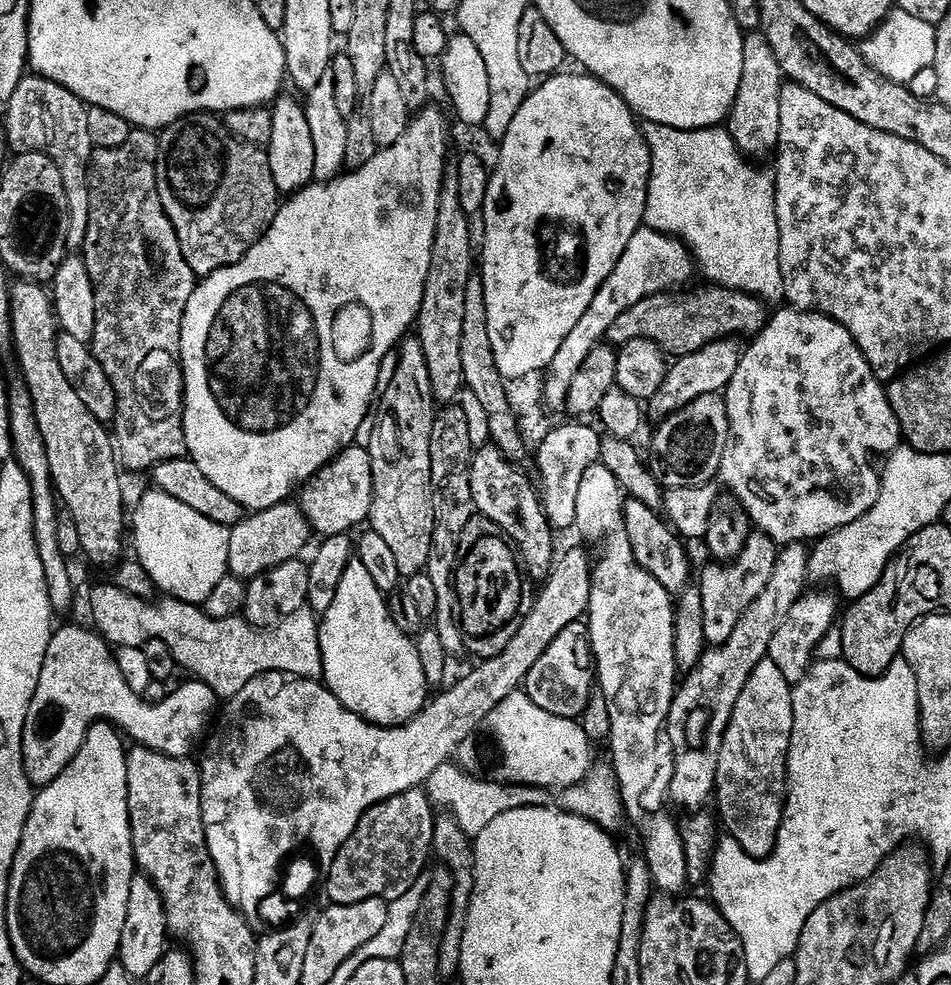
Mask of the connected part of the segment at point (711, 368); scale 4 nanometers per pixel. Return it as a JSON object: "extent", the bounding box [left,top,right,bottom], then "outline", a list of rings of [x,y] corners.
{"extent":[646,339,742,422],"outline":[[[735,339],[719,340],[713,344],[702,346],[694,354],[686,354],[673,359],[668,366],[666,378],[662,378],[662,386],[658,386],[658,394],[647,401],[646,412],[649,417],[653,416],[653,421],[659,422],[668,416],[673,416],[678,410],[690,406],[697,398],[702,398],[706,394],[720,394],[725,391],[738,371],[738,362],[742,355],[742,348]]]}

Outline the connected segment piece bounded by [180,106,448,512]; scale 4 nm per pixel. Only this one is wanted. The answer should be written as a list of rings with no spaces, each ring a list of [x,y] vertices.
[[[425,106],[415,113],[414,119],[409,123],[406,134],[402,134],[402,138],[398,142],[394,142],[394,146],[389,148],[381,148],[376,156],[370,158],[370,162],[366,166],[356,171],[345,171],[334,180],[326,180],[323,182],[313,182],[307,188],[303,188],[300,192],[293,192],[281,203],[280,209],[276,211],[274,222],[269,226],[268,232],[254,247],[243,256],[237,264],[226,266],[222,270],[218,270],[214,274],[203,277],[197,283],[194,294],[190,298],[190,302],[186,306],[186,314],[182,322],[182,334],[180,335],[180,362],[184,369],[184,433],[186,434],[186,446],[188,447],[188,456],[198,466],[198,470],[202,470],[202,474],[206,474],[206,478],[210,478],[210,482],[214,482],[214,486],[218,486],[218,490],[222,490],[225,494],[230,494],[230,498],[234,498],[234,502],[238,502],[241,508],[251,510],[252,512],[261,512],[270,506],[278,506],[285,503],[289,499],[288,496],[297,491],[301,486],[307,484],[308,479],[314,475],[320,468],[325,468],[330,461],[344,449],[355,445],[355,435],[358,433],[358,426],[361,426],[364,420],[369,419],[370,413],[374,408],[374,401],[377,399],[378,393],[376,386],[378,384],[379,368],[382,366],[382,360],[399,345],[400,341],[409,335],[408,327],[417,323],[420,307],[422,306],[422,298],[424,297],[424,287],[426,286],[426,278],[430,274],[430,258],[432,257],[432,247],[434,246],[434,230],[438,222],[438,202],[440,201],[440,191],[444,185],[444,174],[448,160],[448,120],[433,106]]]

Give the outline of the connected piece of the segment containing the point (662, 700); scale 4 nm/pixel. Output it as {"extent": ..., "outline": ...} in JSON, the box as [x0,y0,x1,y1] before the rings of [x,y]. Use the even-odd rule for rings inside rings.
{"extent":[575,462,689,898],"outline":[[[599,462],[594,466],[590,466],[590,470],[586,470],[586,475],[584,475],[582,483],[578,486],[578,514],[576,515],[575,531],[577,533],[581,532],[590,543],[600,544],[600,557],[595,557],[592,566],[592,589],[590,590],[590,602],[588,603],[588,611],[586,613],[588,640],[592,643],[592,658],[596,670],[596,679],[598,681],[598,692],[599,695],[600,692],[604,695],[604,708],[608,711],[608,748],[612,751],[610,767],[612,771],[616,773],[616,781],[620,787],[620,801],[624,804],[624,810],[630,824],[632,820],[633,826],[640,831],[640,836],[644,839],[642,858],[647,861],[650,866],[653,889],[655,889],[657,893],[676,898],[683,893],[680,892],[683,888],[687,889],[689,887],[686,850],[682,846],[680,824],[677,823],[677,821],[672,821],[664,812],[652,812],[652,787],[655,786],[656,779],[660,776],[660,740],[662,744],[662,733],[665,731],[668,723],[670,706],[672,705],[672,699],[676,697],[676,689],[678,687],[678,669],[676,667],[676,655],[674,654],[676,604],[674,603],[673,593],[667,592],[655,578],[650,578],[650,574],[646,574],[646,570],[642,570],[642,566],[638,566],[638,558],[634,558],[634,550],[630,550],[630,538],[626,538],[626,522],[624,521],[625,499],[626,493],[624,489],[621,488],[618,478],[614,478],[614,474],[610,474],[610,470],[606,470],[606,466]]]}

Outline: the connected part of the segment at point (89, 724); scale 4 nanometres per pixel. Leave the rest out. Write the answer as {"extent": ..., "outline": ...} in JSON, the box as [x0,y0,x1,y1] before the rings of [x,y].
{"extent":[22,627,218,786],"outline":[[[57,627],[53,631],[52,641],[46,650],[42,674],[38,678],[38,690],[30,702],[22,738],[24,769],[33,786],[43,786],[54,782],[54,778],[58,778],[58,774],[62,774],[62,770],[70,766],[86,734],[95,724],[107,722],[113,728],[126,734],[129,741],[136,740],[132,742],[139,747],[160,752],[163,756],[187,757],[191,753],[188,751],[196,743],[199,745],[202,737],[209,731],[208,716],[217,715],[218,698],[214,690],[210,690],[210,686],[199,682],[188,682],[192,684],[182,685],[173,696],[168,696],[157,704],[147,704],[141,693],[134,692],[126,686],[126,680],[122,678],[122,672],[118,670],[118,662],[108,641],[99,632],[91,627],[88,628]]]}

